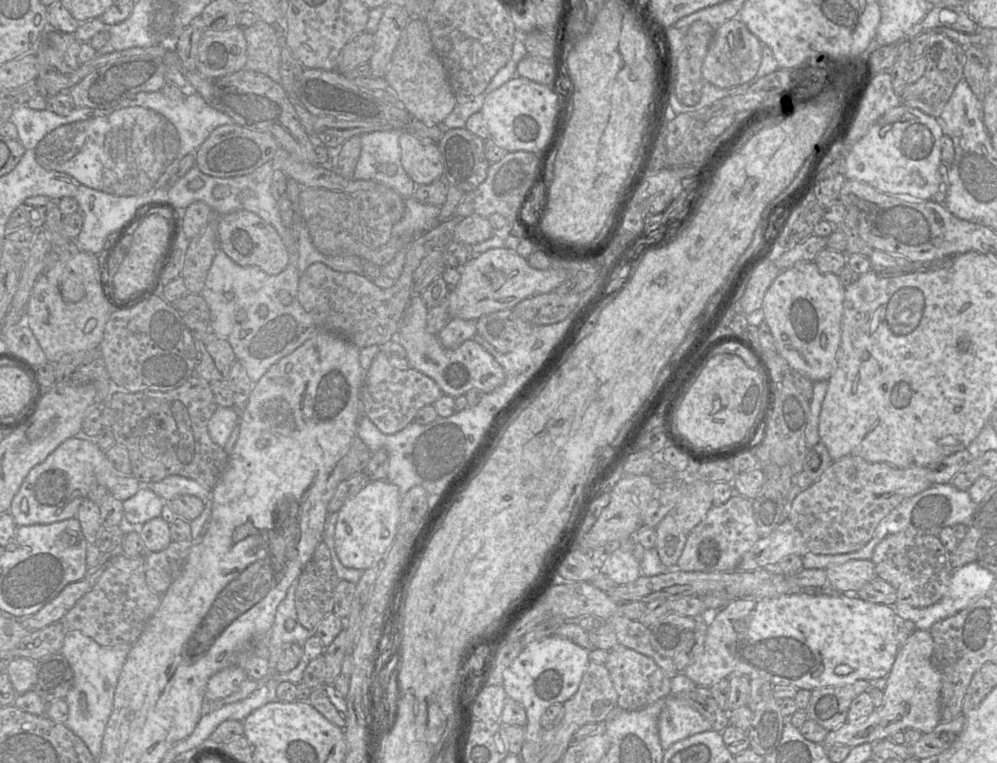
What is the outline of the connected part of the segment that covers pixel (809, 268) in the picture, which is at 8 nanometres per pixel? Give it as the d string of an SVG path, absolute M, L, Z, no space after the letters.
M813 261L799 262L782 269L764 295L758 316L768 324L775 339L776 351L787 361L793 372L801 372L813 382L828 381L835 370L841 342L844 291L837 274L821 272Z

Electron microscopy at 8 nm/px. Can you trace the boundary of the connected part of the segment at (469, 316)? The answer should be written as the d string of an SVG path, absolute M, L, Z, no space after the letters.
M491 248L478 257L471 257L460 271L460 281L455 289L448 293L446 306L451 318L464 320L478 320L494 312L513 309L526 298L554 291L567 278L567 271L564 269L538 270L530 267L525 258L508 248Z

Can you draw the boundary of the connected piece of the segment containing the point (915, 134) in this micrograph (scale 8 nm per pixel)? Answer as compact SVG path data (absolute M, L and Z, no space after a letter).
M900 104L885 112L867 134L848 150L842 173L846 179L865 182L888 195L910 195L917 200L932 200L938 190L943 135L944 128L938 118L925 114L918 108Z

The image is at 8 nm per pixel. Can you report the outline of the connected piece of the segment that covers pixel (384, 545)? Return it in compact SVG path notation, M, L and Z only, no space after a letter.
M385 480L368 482L338 511L335 526L335 550L340 562L347 568L366 570L377 566L393 543L400 518L398 487Z

